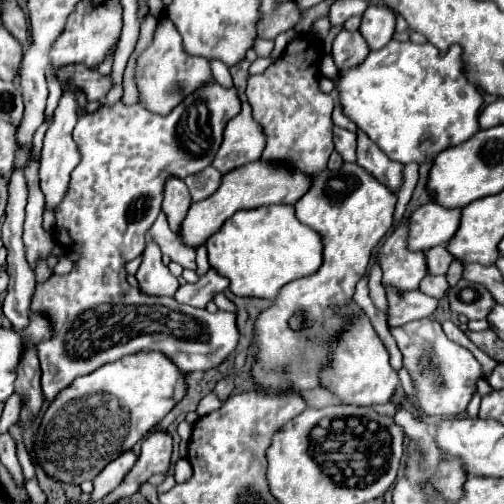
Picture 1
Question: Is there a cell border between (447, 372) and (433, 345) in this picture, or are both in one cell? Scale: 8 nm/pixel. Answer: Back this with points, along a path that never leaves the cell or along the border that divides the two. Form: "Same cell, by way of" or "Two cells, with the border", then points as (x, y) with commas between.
Same cell, by way of (443, 357)

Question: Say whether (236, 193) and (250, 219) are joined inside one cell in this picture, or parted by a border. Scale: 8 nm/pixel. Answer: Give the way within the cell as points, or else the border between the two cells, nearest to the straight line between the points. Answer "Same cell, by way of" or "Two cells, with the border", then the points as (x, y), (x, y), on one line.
Two cells, with the border (205, 245), (206, 240), (212, 234), (218, 232), (228, 221), (228, 218), (234, 216), (236, 212), (274, 204), (293, 205)

